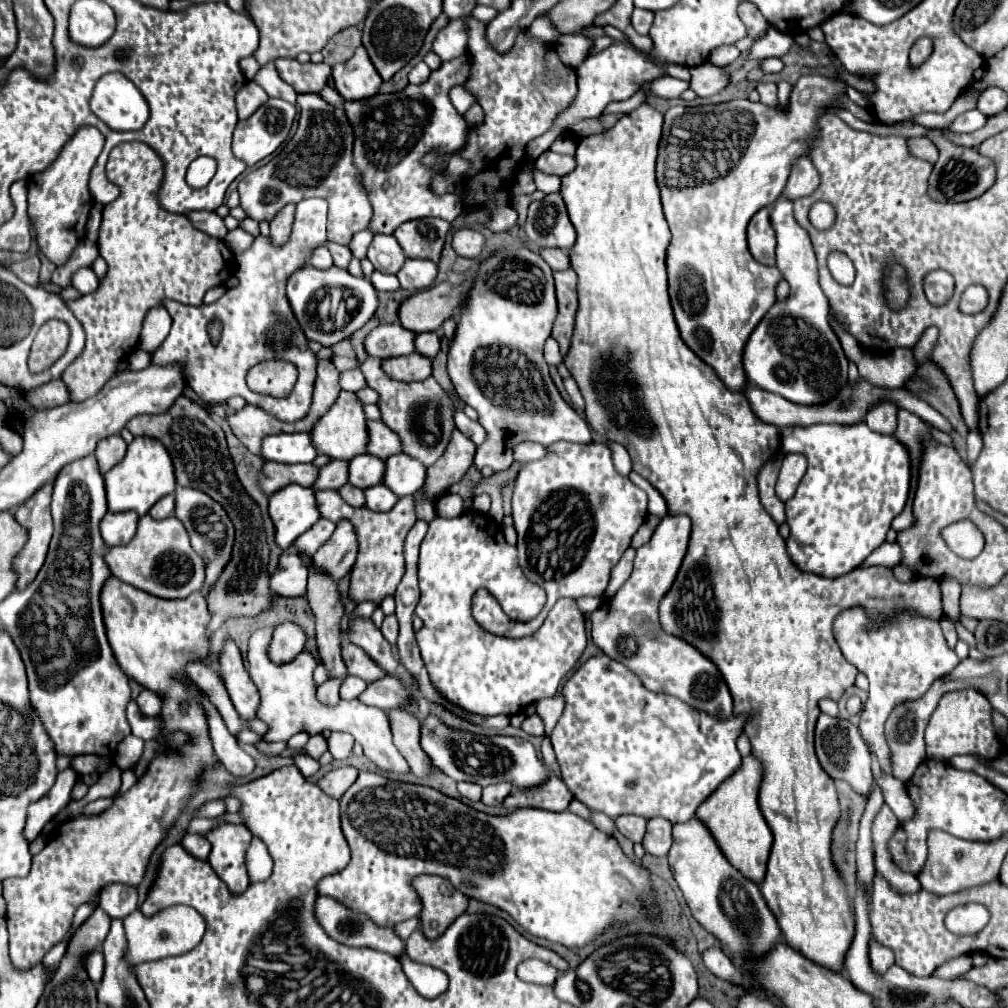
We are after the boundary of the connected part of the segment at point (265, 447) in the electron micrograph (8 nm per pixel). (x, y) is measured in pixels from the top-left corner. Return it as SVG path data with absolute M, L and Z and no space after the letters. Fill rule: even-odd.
M294 432L294 434L266 436L262 442L262 456L264 460L298 464L298 462L312 462L318 456L318 452L310 440L310 434Z

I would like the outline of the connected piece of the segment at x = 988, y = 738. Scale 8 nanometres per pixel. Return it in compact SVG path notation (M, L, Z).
M970 688L944 694L926 726L926 756L932 760L950 760L956 754L978 754L992 760L1000 752L1002 744L996 740L990 702Z

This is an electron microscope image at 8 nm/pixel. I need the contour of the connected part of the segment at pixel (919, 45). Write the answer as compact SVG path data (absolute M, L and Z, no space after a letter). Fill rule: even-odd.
M920 38L916 40L916 44L910 50L910 64L912 66L920 66L924 64L924 60L928 60L928 56L932 54L932 38Z

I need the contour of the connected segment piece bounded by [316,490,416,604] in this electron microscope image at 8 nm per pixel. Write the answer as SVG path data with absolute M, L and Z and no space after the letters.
M320 490L316 492L318 508L322 512L322 518L328 518L332 522L348 518L358 536L358 558L352 568L352 584L350 584L350 598L356 602L364 600L374 600L382 602L384 596L390 596L396 592L396 586L400 584L404 576L404 538L412 524L416 522L414 514L414 500L412 496L400 498L400 502L390 510L390 512L372 512L366 508L352 508L344 502L344 498L338 494L338 490Z

